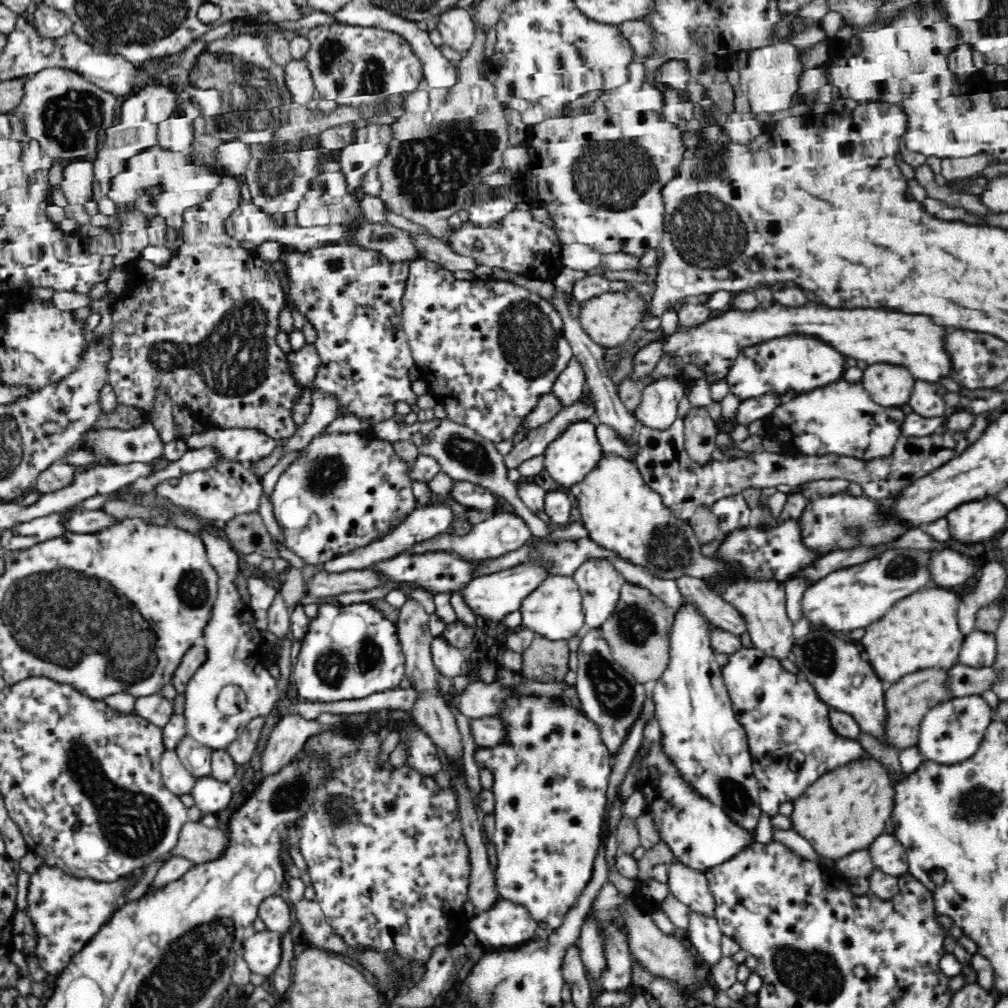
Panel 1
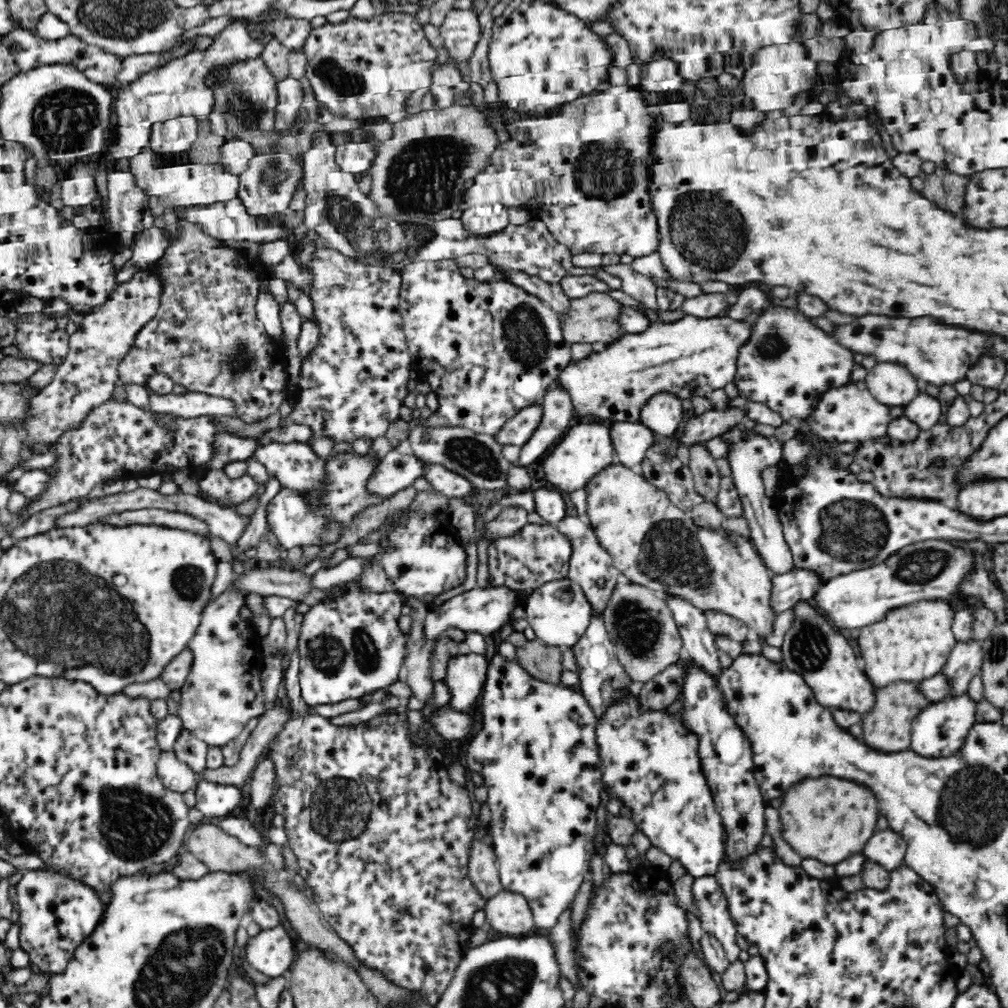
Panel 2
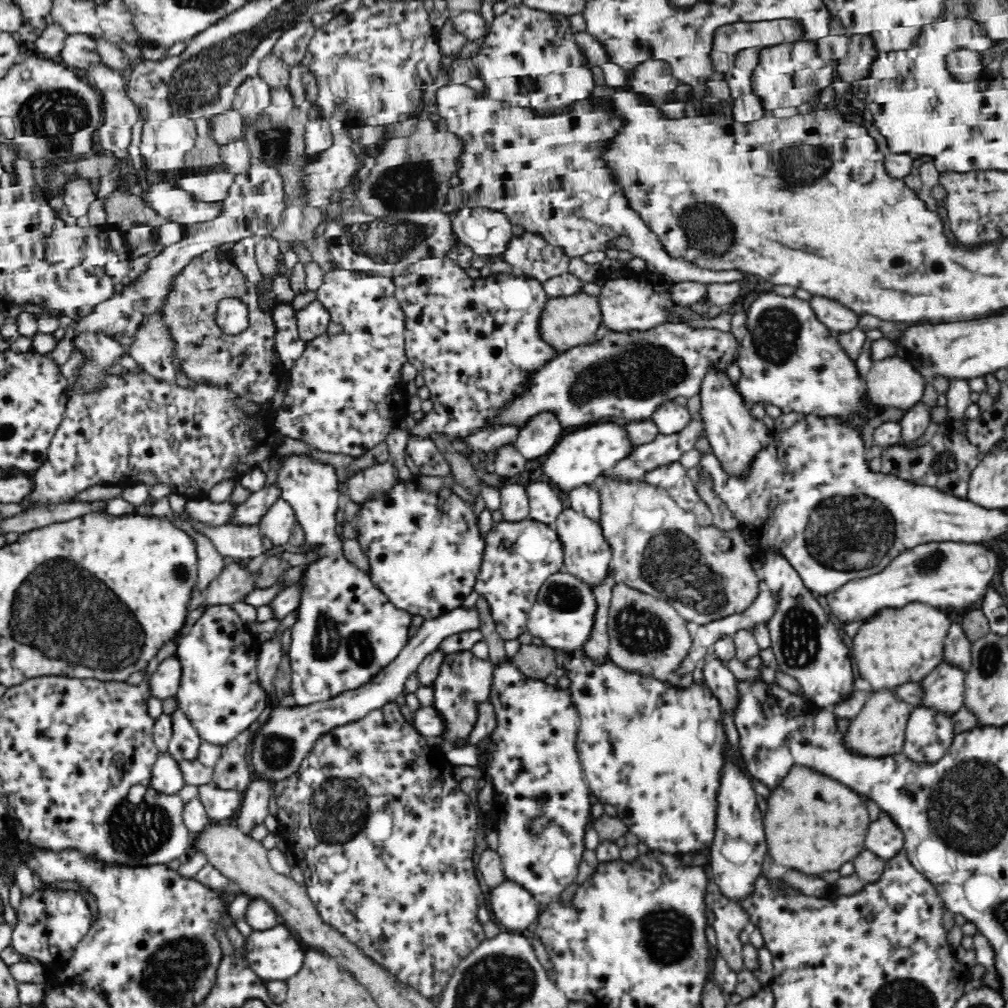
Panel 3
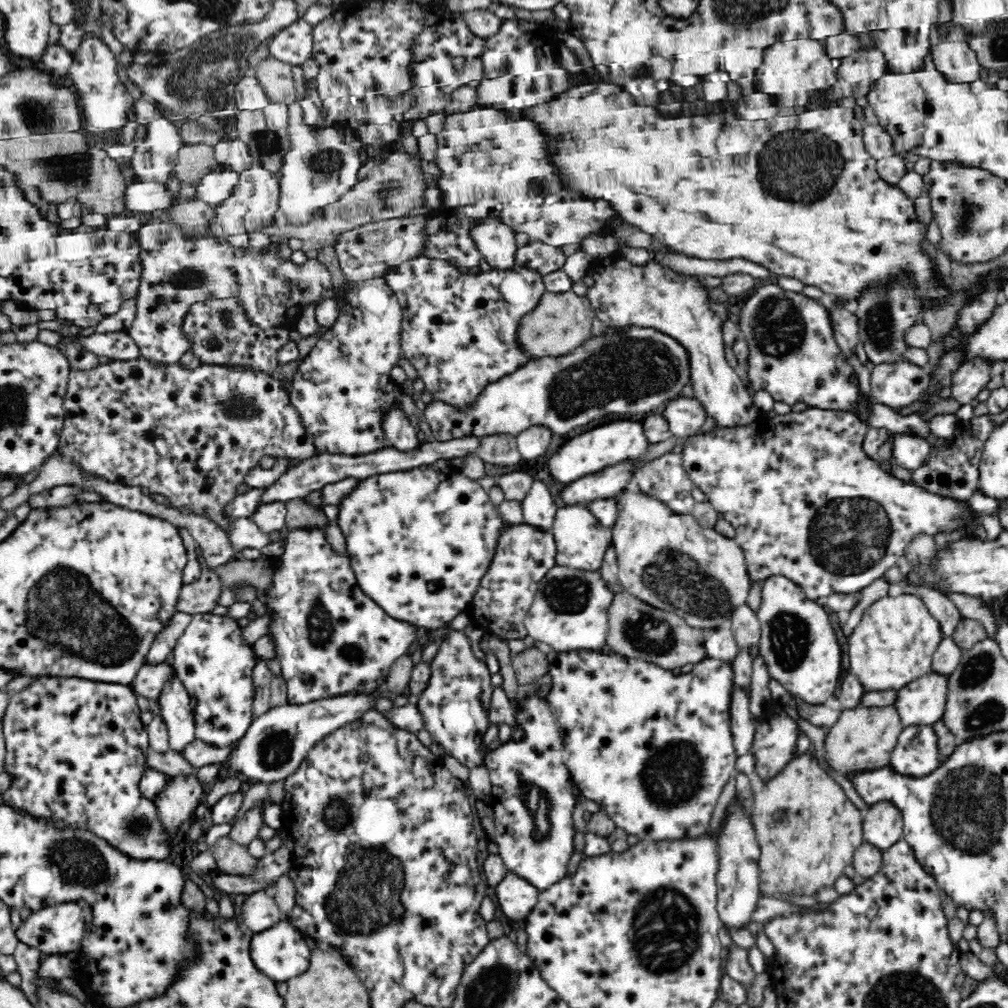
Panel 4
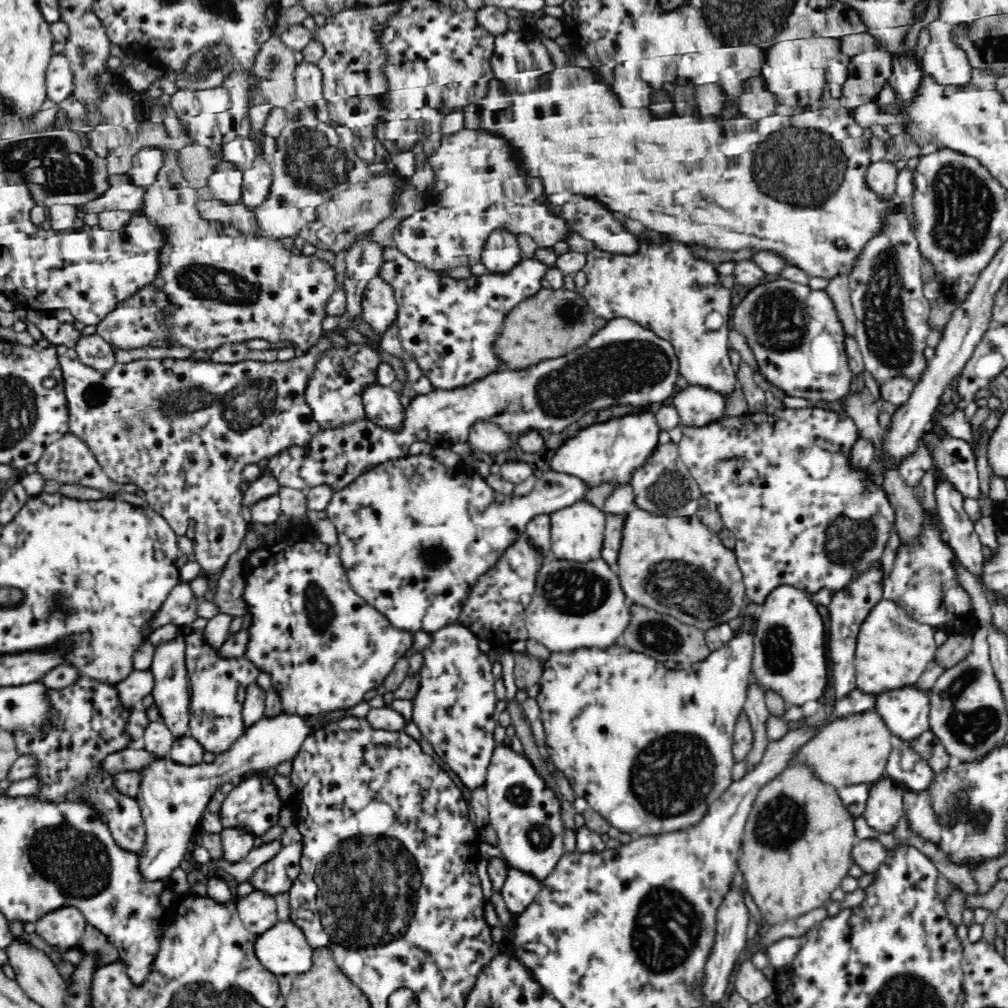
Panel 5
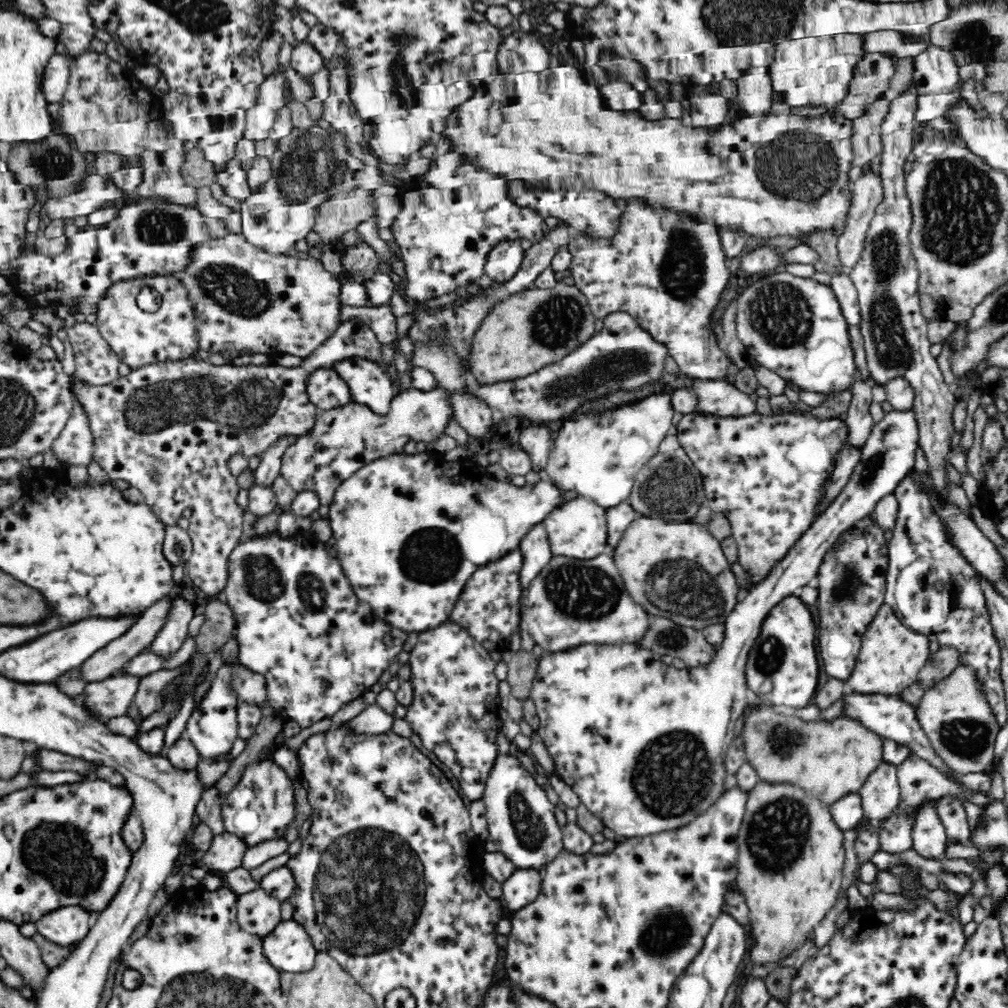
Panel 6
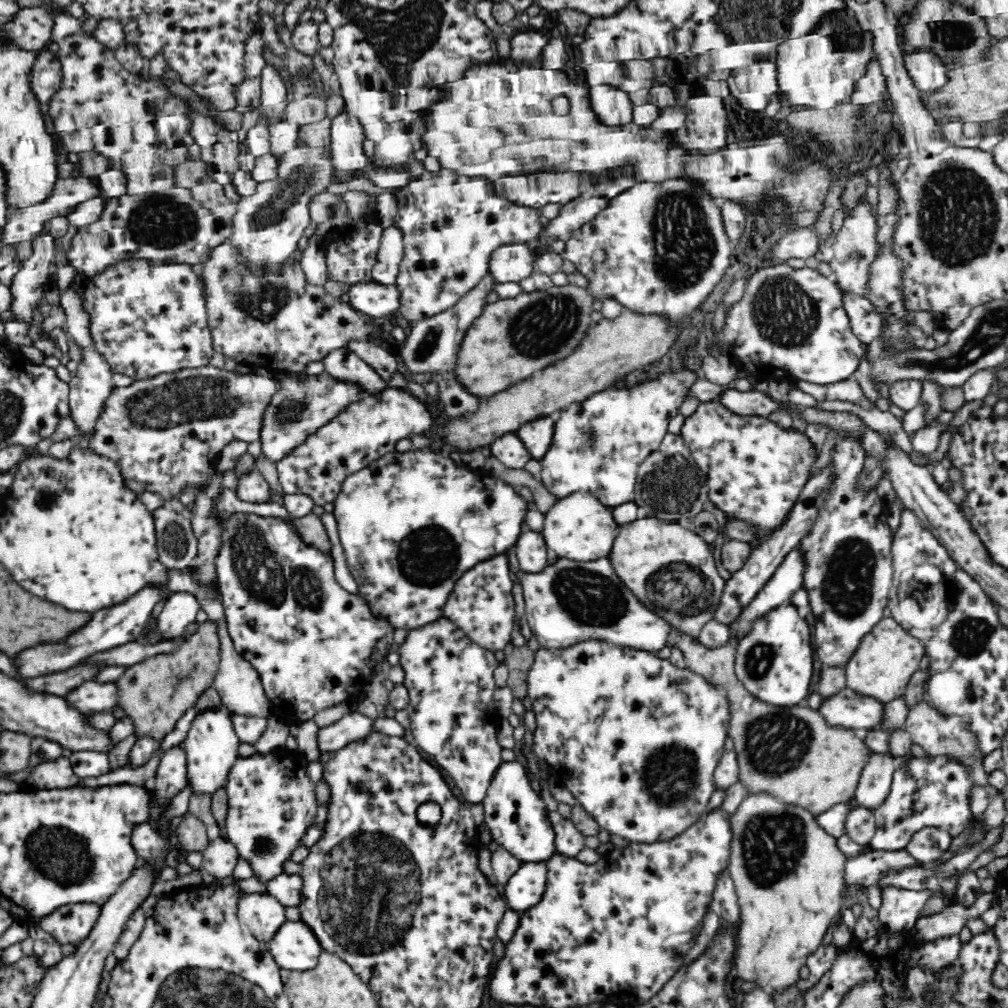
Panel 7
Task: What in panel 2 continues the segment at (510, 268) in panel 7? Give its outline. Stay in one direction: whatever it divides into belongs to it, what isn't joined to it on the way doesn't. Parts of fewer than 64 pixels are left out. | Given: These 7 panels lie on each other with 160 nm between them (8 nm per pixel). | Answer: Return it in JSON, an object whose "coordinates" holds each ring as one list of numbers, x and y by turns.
{"coordinates":[[502,204,479,205,463,212,461,219,464,228,479,236,490,236,509,224,509,208]]}

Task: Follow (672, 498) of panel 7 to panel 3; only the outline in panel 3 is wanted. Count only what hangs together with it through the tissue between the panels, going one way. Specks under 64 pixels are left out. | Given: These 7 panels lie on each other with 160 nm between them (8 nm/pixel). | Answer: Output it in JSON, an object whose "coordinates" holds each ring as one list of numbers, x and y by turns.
{"coordinates":[[672,462,655,467,654,470,646,473,642,480,667,490,680,508,691,511,701,498,687,472,688,470,680,462]]}

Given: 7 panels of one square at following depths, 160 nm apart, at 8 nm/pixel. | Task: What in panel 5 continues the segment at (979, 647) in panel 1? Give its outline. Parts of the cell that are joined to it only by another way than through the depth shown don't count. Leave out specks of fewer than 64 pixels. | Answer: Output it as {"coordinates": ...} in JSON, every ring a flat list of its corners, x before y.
{"coordinates":[[906,686,906,688,880,694,875,711,884,718,895,739,915,740,930,729,931,690]]}

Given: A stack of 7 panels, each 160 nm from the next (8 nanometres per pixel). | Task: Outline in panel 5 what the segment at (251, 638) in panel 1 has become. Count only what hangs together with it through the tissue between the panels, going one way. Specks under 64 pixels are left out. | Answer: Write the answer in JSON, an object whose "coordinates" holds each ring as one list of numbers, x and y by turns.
{"coordinates":[[191,626,183,633,185,644,184,662,191,690,191,712,188,736,204,746,208,752,218,755,227,752,246,730,243,709,247,689,258,679,261,668,249,657,224,658,220,647,214,647,208,640,204,629]]}

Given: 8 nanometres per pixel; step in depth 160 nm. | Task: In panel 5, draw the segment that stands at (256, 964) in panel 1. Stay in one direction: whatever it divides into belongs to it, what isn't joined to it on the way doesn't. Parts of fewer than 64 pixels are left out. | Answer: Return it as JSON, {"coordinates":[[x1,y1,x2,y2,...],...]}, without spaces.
{"coordinates":[[278,921,266,932,258,935,254,943,255,956,262,966,272,974,304,974,312,968,312,952,314,948,306,942,305,934,292,921]]}

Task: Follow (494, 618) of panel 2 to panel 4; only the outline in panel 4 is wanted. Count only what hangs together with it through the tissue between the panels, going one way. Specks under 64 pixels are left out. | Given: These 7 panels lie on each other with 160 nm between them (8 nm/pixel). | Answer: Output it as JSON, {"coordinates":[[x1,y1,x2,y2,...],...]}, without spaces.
{"coordinates":[[386,685,372,692,347,693,346,696,314,700,307,704,287,704,270,708,253,720,235,752,222,765,223,771,240,773,251,782,274,783,292,776,302,762,326,736,348,724,353,724,374,709,376,700,389,697]]}

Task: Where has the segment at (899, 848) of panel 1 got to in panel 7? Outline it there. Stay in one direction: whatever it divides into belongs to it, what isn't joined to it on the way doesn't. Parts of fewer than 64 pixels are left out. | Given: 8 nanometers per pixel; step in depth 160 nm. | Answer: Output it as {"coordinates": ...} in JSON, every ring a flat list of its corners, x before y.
{"coordinates":[[873,754,862,770,853,800,858,807,872,812,878,811,890,794,894,772,897,771,897,758,892,755]]}

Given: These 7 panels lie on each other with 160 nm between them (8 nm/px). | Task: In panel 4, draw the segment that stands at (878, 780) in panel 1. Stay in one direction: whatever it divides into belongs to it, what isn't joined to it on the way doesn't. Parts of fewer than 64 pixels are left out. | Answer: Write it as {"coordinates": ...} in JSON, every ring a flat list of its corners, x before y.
{"coordinates":[[814,746,792,760,778,776,762,783,753,794,753,824,762,849,758,866,761,872,761,894,788,900,792,894,813,895,818,888,834,886,844,869,853,864,854,853,862,846,863,819,842,786,834,782,815,758]]}

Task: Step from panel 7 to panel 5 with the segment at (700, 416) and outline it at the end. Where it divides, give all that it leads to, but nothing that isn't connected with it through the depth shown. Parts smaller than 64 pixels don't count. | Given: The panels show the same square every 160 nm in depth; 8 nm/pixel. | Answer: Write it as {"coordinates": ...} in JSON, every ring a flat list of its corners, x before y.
{"coordinates":[[811,408,780,409,773,414,744,413,743,415,720,418,718,421,702,426,702,428,682,428,682,438,676,443,680,460,688,467,689,474,699,486,700,494,708,499,708,506,716,509,721,515,723,526,734,533,737,539,733,550,738,557,738,565,743,574,746,596,752,603,762,604,767,594,778,585,789,584,802,589,809,595,820,591,831,593,846,588,858,576,870,572,878,560,882,558,886,544,890,541,892,530,897,527,897,509,890,503,890,497,880,482,874,481,866,469,854,467,850,460,855,442,860,438,856,423,846,414,836,410]]}

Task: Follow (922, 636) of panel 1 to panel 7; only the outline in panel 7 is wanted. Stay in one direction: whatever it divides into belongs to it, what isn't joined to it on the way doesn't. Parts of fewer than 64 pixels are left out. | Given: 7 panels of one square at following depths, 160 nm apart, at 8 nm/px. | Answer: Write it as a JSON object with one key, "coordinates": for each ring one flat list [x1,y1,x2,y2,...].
{"coordinates":[[887,614,862,638,856,654,850,659,850,664,846,664,848,688,885,703,903,697,910,678,920,668,920,660,925,653,924,644,918,638,904,632,896,620]]}

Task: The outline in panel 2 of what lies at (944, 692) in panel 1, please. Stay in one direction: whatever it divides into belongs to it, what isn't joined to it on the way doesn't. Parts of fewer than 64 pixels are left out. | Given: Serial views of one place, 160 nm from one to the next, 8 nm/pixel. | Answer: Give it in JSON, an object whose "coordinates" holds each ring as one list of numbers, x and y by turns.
{"coordinates":[[900,680,900,682,886,686,886,688,880,688,878,702,876,702,872,716,868,714,861,722,863,724,862,740,865,743,868,742,868,746,876,748,875,751,884,753,910,750,914,720,931,704,931,700,926,697,924,692,921,692,920,682]]}

